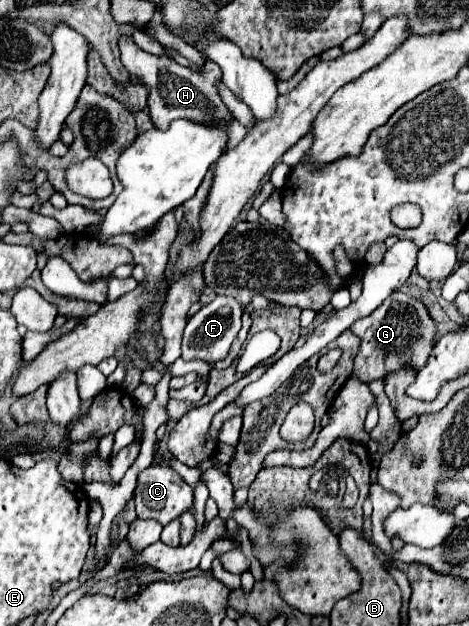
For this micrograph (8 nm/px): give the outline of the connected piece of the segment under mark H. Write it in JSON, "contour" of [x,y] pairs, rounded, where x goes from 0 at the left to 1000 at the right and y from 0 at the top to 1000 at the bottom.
{"contour":[[[258,59],[254,78],[267,110],[292,120],[318,139],[318,187],[335,206],[356,206],[369,190],[386,187],[424,196],[458,196],[488,181],[463,149],[463,126],[471,126],[471,113],[458,107],[458,101],[437,101],[433,120],[424,120],[399,107],[377,104],[360,91],[330,91],[301,81],[279,59]]]}

